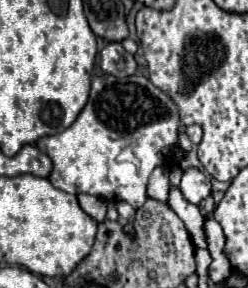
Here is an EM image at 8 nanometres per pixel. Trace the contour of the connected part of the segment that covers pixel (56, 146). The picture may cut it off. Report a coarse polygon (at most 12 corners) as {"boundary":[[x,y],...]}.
{"boundary":[[93,77],[77,121],[37,147],[73,195],[147,201],[187,157],[147,77]]}

